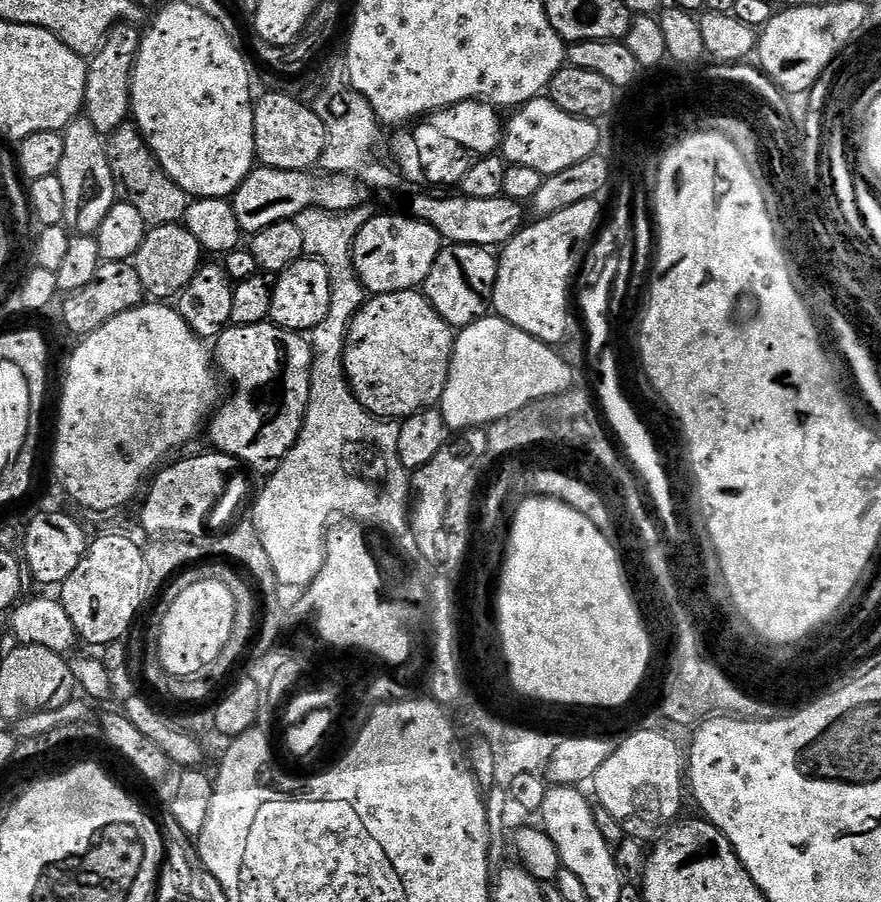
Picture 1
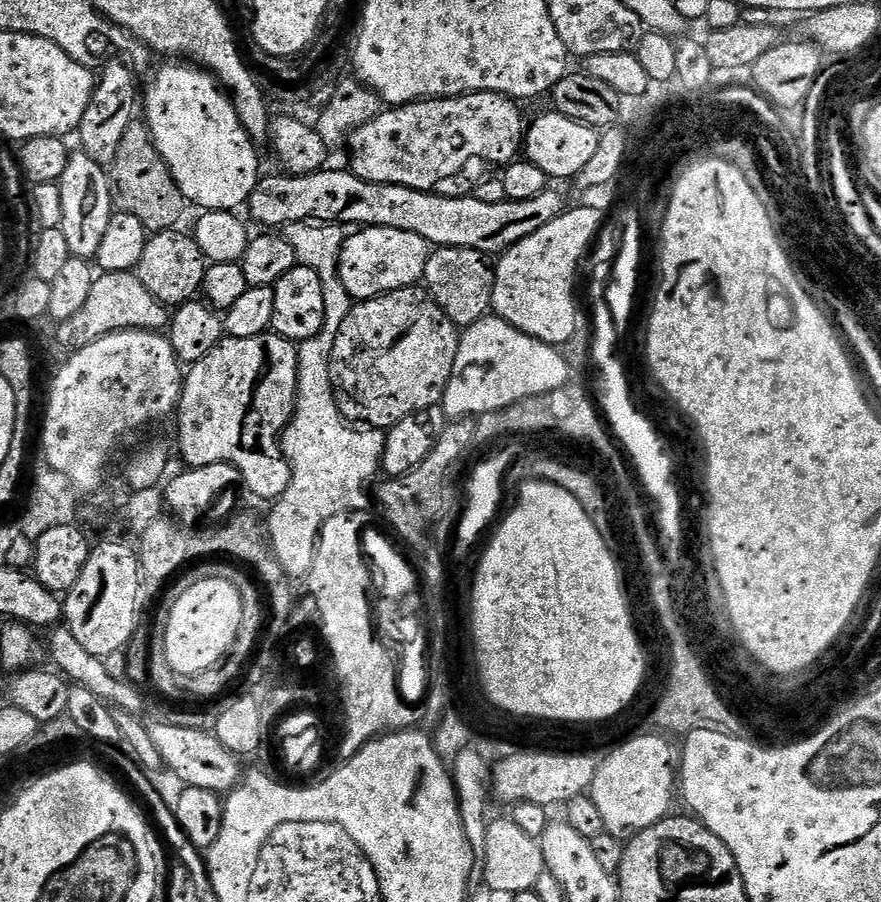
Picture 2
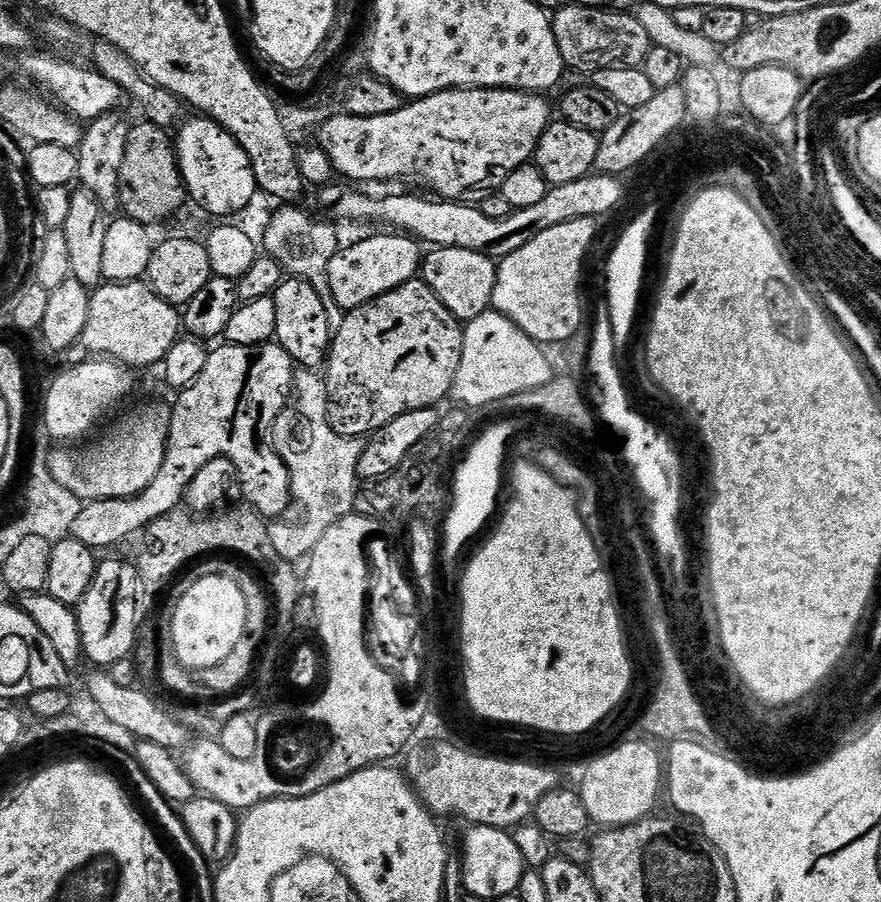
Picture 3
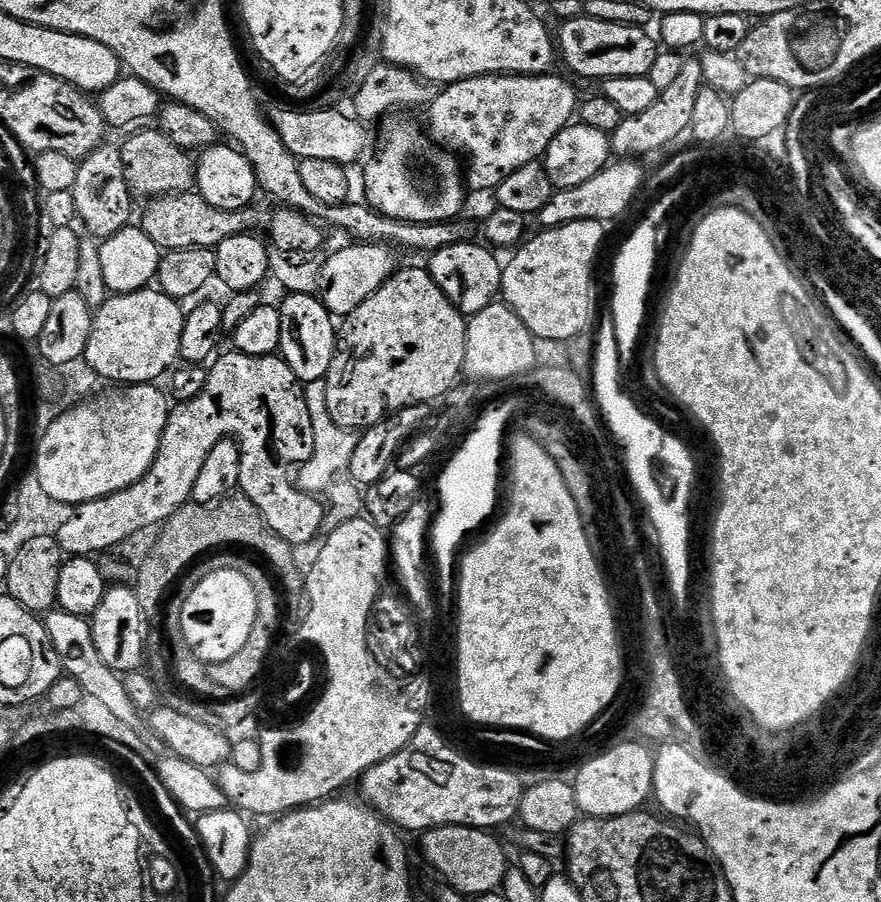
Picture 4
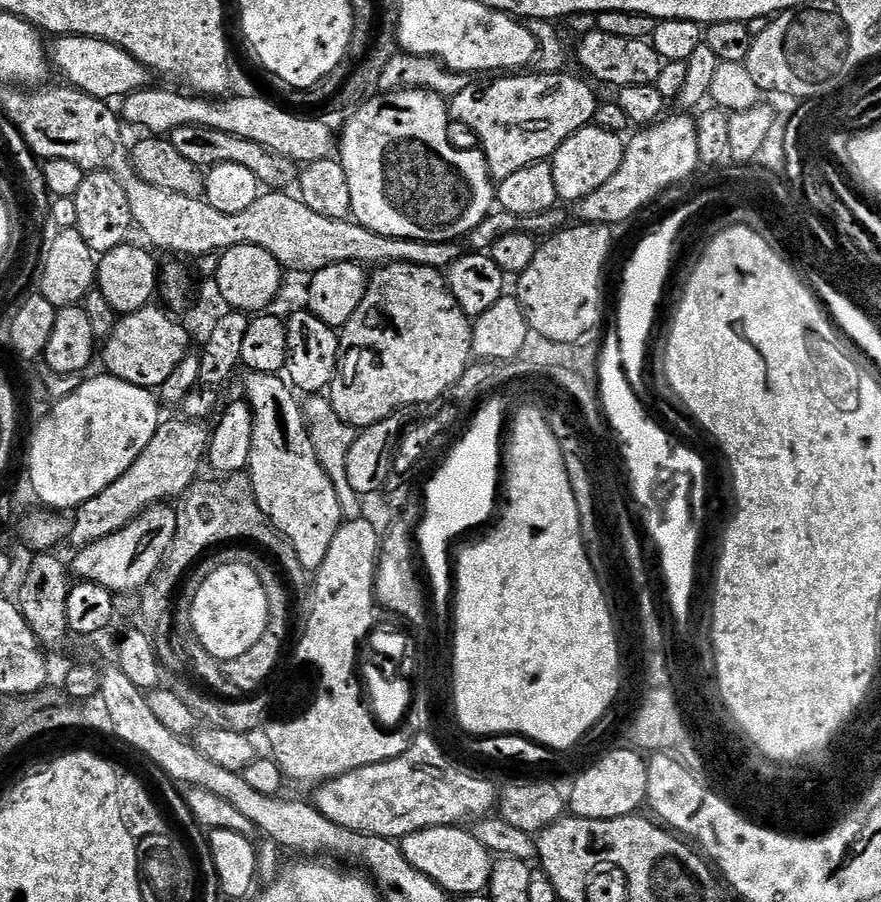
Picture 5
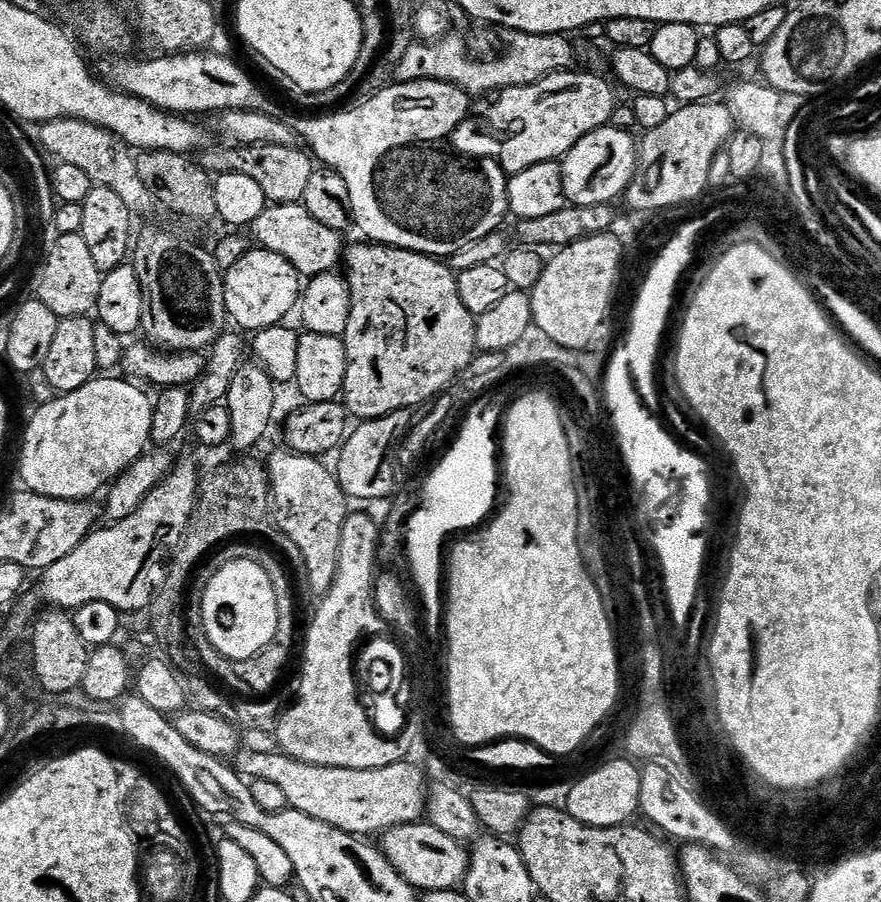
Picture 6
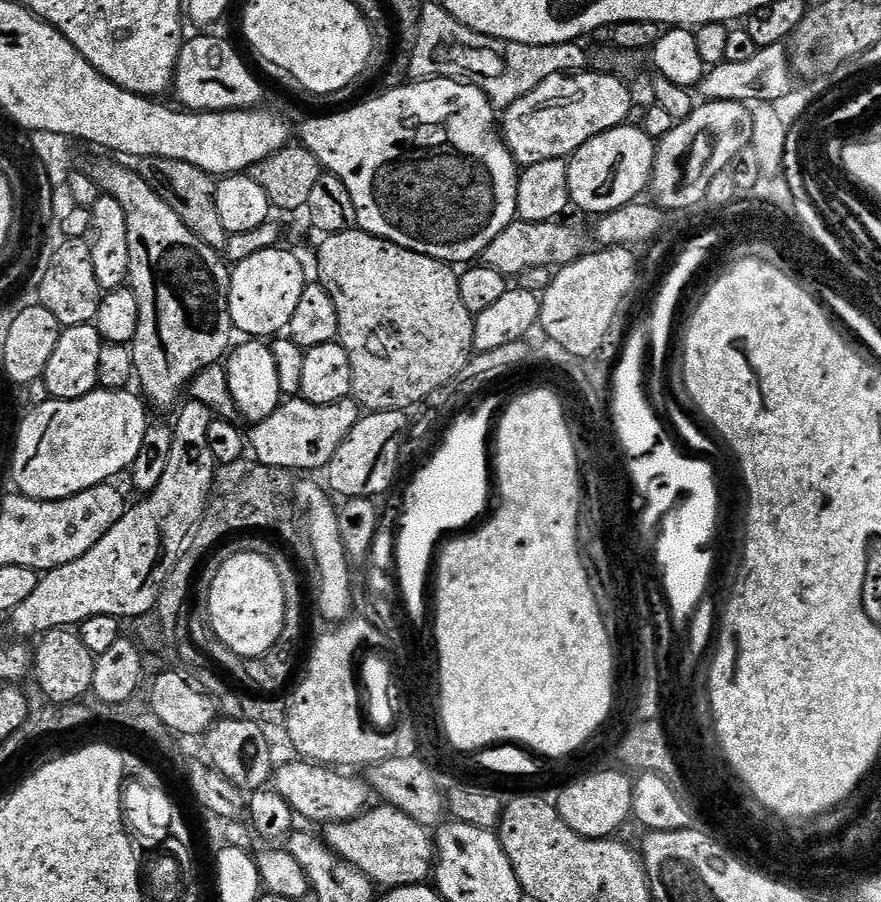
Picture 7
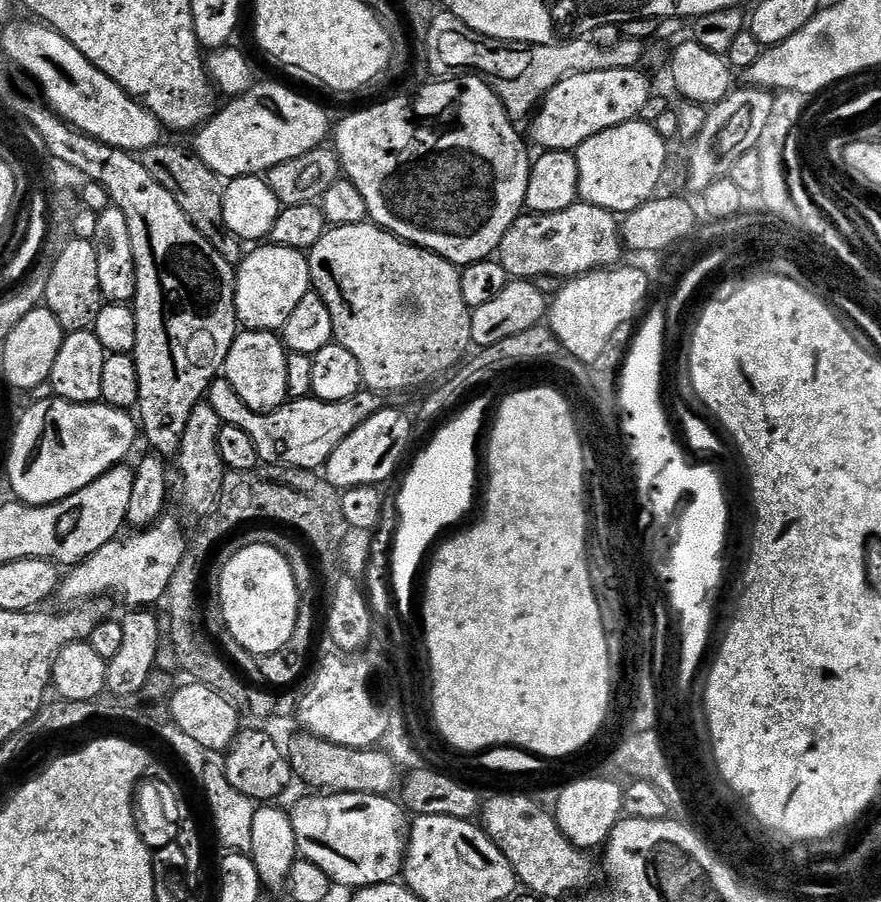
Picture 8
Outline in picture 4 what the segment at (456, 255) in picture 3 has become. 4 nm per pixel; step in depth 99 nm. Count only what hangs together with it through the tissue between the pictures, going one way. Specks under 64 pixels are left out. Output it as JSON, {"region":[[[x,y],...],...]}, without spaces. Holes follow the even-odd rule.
{"region":[[[476,243],[446,246],[431,253],[426,261],[428,273],[432,275],[434,282],[438,282],[438,290],[442,290],[442,294],[446,294],[446,298],[450,298],[452,305],[466,318],[474,317],[486,310],[486,306],[497,303],[502,292],[502,260],[496,257],[499,255],[491,247]]]}

